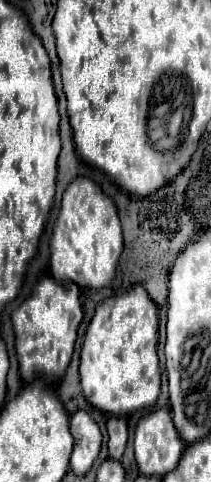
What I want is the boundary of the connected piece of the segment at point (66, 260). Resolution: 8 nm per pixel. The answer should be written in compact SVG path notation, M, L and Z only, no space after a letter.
M75 179L63 193L61 213L53 227L51 275L57 281L75 281L79 287L103 289L115 279L121 253L123 233L115 203L91 179Z

